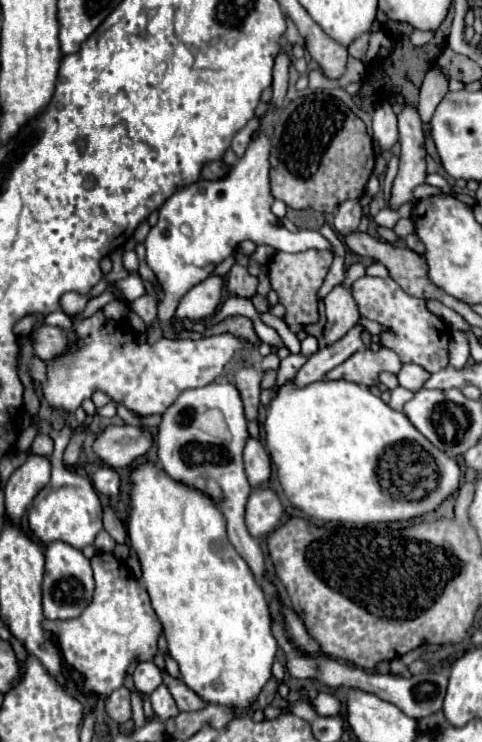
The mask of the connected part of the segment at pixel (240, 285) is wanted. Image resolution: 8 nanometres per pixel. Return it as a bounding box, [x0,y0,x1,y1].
[226,264,258,298]

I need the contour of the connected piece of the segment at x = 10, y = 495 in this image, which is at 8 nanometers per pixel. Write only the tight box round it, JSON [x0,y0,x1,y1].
[4,456,50,522]

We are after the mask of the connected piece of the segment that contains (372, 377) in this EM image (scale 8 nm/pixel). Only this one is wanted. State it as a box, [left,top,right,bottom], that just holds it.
[326,348,400,386]

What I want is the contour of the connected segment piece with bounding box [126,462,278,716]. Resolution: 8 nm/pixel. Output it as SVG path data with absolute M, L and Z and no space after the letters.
M138 464L130 472L130 514L128 514L128 538L136 550L142 566L142 584L150 594L152 606L164 626L170 656L178 662L182 682L192 688L204 702L234 706L236 714L248 712L264 684L272 678L272 662L278 650L272 636L268 600L252 576L252 570L236 554L234 546L226 538L224 514L212 498L172 482L164 470L156 464Z

